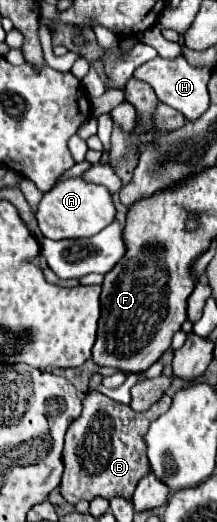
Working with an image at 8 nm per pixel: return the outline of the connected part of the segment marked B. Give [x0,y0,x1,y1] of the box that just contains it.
[60,373,172,505]

